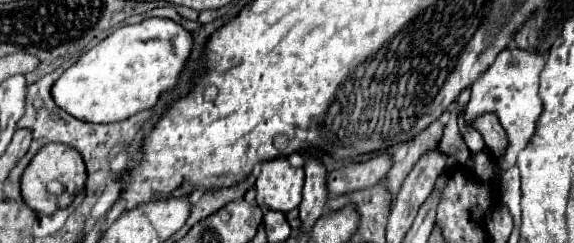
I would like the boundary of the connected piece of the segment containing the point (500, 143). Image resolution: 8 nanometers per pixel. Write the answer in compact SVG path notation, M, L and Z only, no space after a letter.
M485 113L477 119L473 119L473 127L483 135L485 145L489 147L493 157L499 157L503 153L503 149L507 147L507 139L505 139L505 131L503 131L499 119L495 117L495 113Z

